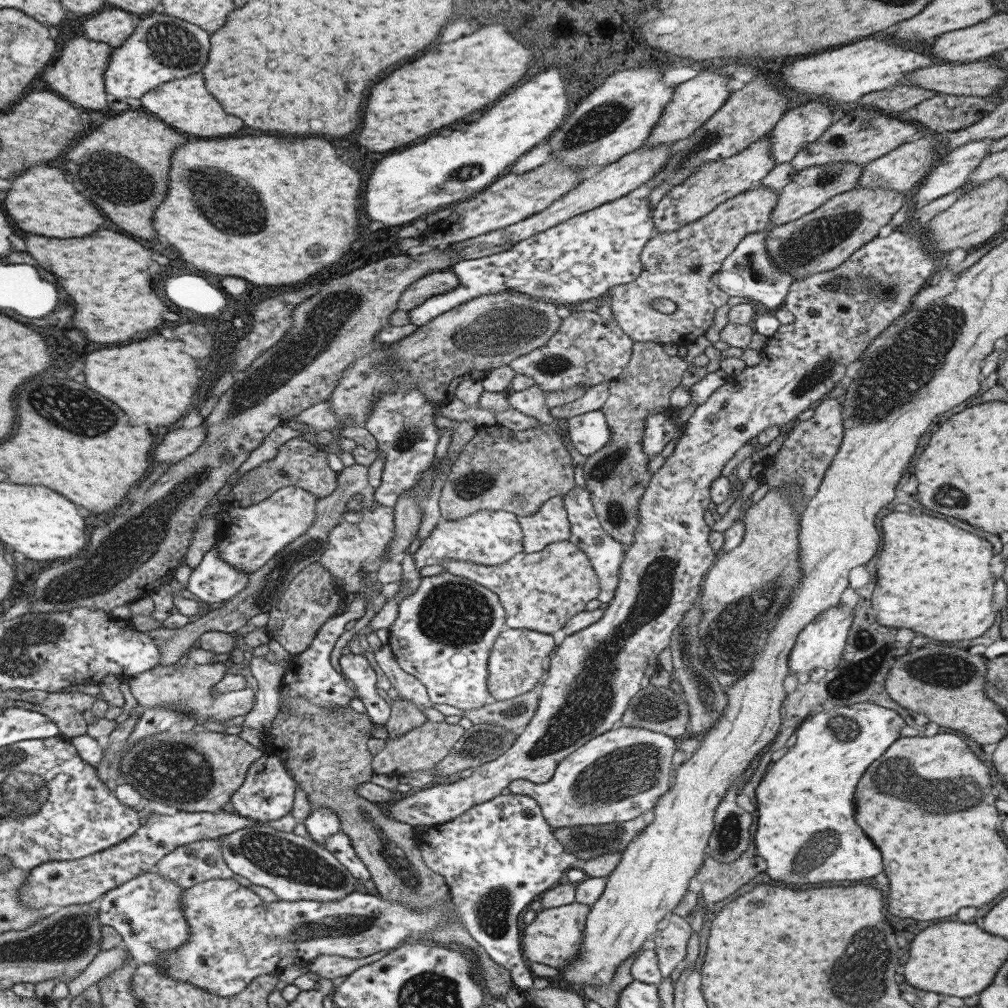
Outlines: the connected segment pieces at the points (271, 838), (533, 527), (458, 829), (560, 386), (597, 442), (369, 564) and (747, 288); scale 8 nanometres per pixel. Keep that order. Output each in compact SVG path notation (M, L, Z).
M267 824L224 835L221 849L224 862L234 874L248 879L252 885L271 889L280 900L326 902L363 890L362 883L328 849L310 838L280 832Z
M563 496L547 499L534 514L519 517L519 523L523 530L523 552L526 554L540 552L558 541L568 541L571 535Z
M500 794L483 803L450 822L432 826L427 832L416 834L415 839L425 865L444 877L457 914L470 936L494 962L511 972L516 987L525 990L532 987L536 976L523 956L518 916L533 900L556 887L566 870L579 866L579 863L577 856L557 841L542 815L542 809L534 799L518 794Z
M571 312L561 320L554 336L536 350L516 358L509 365L517 374L533 378L535 384L546 392L571 390L575 386L596 386L614 380L627 367L631 359L632 341L620 326L610 324L596 312Z
M600 410L568 420L568 434L576 450L586 457L602 450L611 441L611 428Z
M376 499L367 507L361 508L361 521L349 523L342 520L330 531L327 547L324 554L317 560L332 575L340 577L343 581L342 590L346 593L358 593L360 588L360 575L358 571L364 566L369 574L375 573L382 565L388 552L391 540L395 535L395 508L384 506Z
M758 231L747 234L729 254L720 267L720 272L713 277L713 282L728 297L749 298L752 303L758 302L760 309L776 310L788 295L790 285L797 280L788 275L782 268L772 263L771 256L766 252L767 232Z

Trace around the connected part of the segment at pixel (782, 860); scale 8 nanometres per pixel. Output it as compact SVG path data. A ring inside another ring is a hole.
M874 702L827 707L822 712L802 722L802 726L796 730L794 746L788 748L788 752L766 772L760 786L755 788L758 801L758 828L756 836L754 836L754 844L756 845L756 854L766 861L768 870L765 872L768 872L768 876L772 880L780 880L780 882L786 882L786 884L820 884L820 882L842 882L842 880L866 880L866 878L874 878L876 874L882 872L880 852L876 850L872 840L866 838L866 834L862 832L862 828L854 820L854 812L856 812L856 808L854 808L854 790L856 790L856 784L860 780L860 774L864 774L868 766L871 766L872 762L878 760L880 756L883 756L886 750L900 738L900 729L905 725L904 720L900 718L895 710L878 706Z

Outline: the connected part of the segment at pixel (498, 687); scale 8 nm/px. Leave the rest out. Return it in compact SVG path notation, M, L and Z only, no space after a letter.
M504 628L488 657L488 690L494 701L511 700L530 692L543 678L546 658L556 647L552 634L530 629Z

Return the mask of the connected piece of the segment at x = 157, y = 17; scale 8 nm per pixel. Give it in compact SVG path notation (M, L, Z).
M159 10L138 16L134 32L120 46L113 47L110 62L105 70L105 89L108 96L116 101L124 101L124 98L140 98L165 82L201 72L210 50L209 36L210 33L202 27L164 14Z

